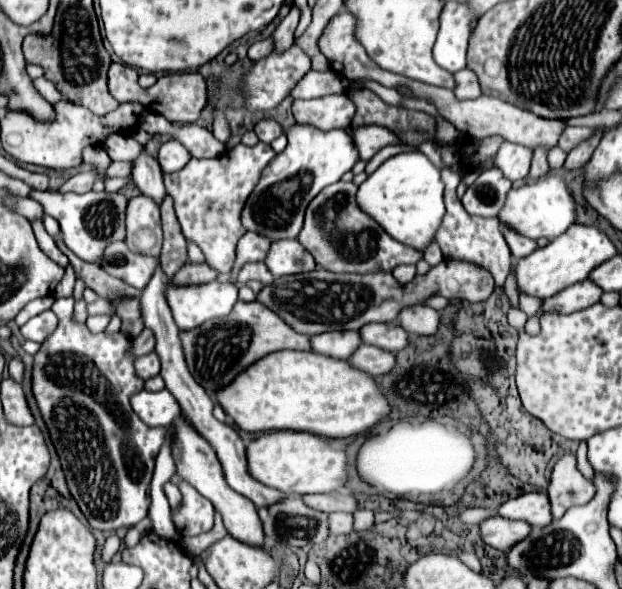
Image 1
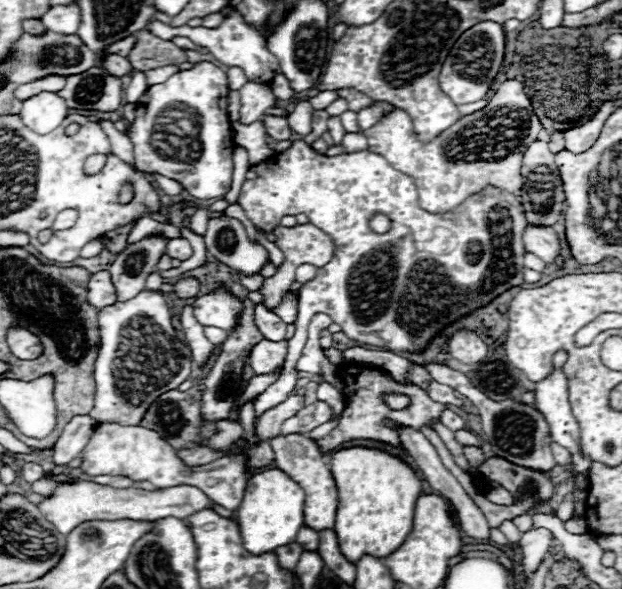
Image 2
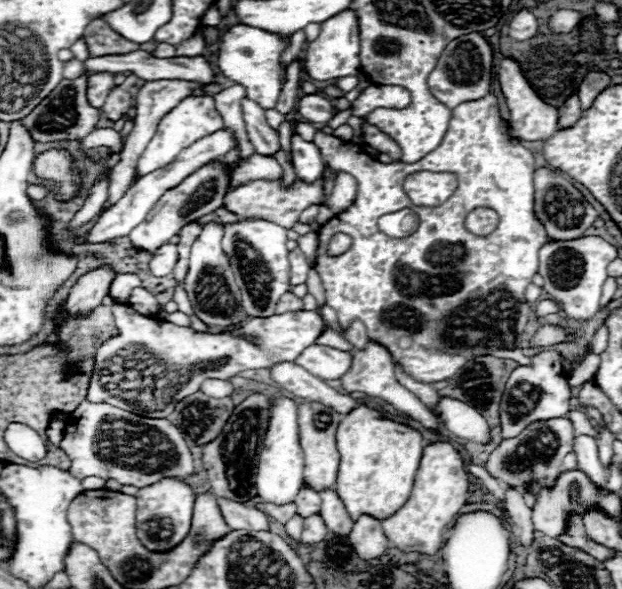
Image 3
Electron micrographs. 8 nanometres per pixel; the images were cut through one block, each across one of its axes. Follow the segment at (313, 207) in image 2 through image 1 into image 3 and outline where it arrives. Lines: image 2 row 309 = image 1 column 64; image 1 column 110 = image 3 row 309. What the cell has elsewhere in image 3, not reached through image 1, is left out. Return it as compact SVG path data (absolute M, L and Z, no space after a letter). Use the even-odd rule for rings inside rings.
M486 94L484 98L456 106L442 146L426 154L426 158L414 166L406 166L404 162L382 164L372 160L360 146L320 146L320 154L332 168L352 174L358 182L352 206L340 212L336 222L334 218L326 222L318 232L318 256L314 268L322 278L326 304L336 310L340 324L348 328L350 320L362 320L368 336L386 346L392 358L402 364L410 376L426 384L448 380L458 368L476 356L500 356L518 362L518 358L524 356L524 342L520 340L524 338L522 334L530 320L530 302L524 298L524 292L532 282L532 276L538 272L538 250L546 242L552 242L552 238L534 216L534 154L508 136L498 98ZM418 170L454 172L458 176L458 188L452 198L440 206L414 206L402 190L402 180ZM402 208L410 208L418 214L418 230L410 238L400 240L384 236L378 230L378 218ZM474 208L492 208L498 212L498 228L492 234L474 236L466 230L464 218ZM338 232L352 236L352 246L340 256L330 256L328 242Z

